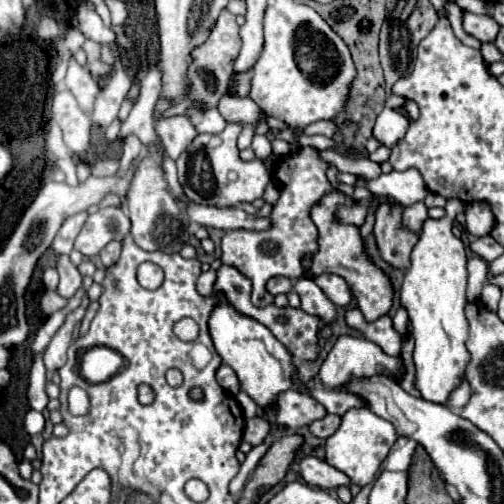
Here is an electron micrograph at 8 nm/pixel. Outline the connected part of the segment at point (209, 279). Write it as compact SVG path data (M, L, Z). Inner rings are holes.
M211 268L211 270L207 270L207 272L203 272L201 276L199 276L199 280L197 280L197 292L201 294L201 296L211 296L213 294L213 286L215 286L215 278L217 278L217 274L215 274L215 270Z

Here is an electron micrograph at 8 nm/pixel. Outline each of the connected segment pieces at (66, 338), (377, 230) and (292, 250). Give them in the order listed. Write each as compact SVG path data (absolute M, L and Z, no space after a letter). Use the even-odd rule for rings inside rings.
M83 298L83 306L77 308L75 312L71 312L65 320L65 324L59 328L59 332L53 336L53 340L49 342L45 354L43 354L43 362L45 362L45 368L47 368L47 376L53 376L65 362L67 362L67 348L73 340L73 330L75 330L75 324L81 322L81 318L85 316L85 308L87 308L89 300Z
M381 204L375 216L373 234L381 258L391 268L407 270L413 244L417 244L419 236L401 226L401 206L391 208L387 204Z
M301 146L291 154L277 158L271 166L273 180L279 184L279 200L273 204L269 214L271 226L267 230L229 230L221 240L221 262L237 268L243 276L253 282L251 302L259 308L273 304L273 296L265 290L265 284L273 276L301 278L303 276L303 258L315 254L317 244L317 226L313 224L309 212L311 208L335 188L327 180L329 162L319 158L319 150L313 146Z

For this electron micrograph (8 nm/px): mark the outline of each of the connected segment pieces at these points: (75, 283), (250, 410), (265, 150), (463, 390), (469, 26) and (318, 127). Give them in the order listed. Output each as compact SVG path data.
M59 256L57 260L57 272L59 272L59 286L57 286L57 294L63 298L71 298L77 288L81 286L81 274L77 272L77 266L73 266L69 262L69 256Z
M239 390L239 394L237 394L235 398L237 398L237 402L241 404L241 408L243 408L243 412L245 412L247 418L253 418L253 416L257 414L257 404L255 404L243 390Z
M257 134L257 136L253 138L251 148L253 148L255 156L261 158L261 160L267 160L267 158L271 156L271 140L269 140L267 136L259 136L259 134Z
M465 380L465 382L451 394L449 406L459 406L459 408L463 408L463 406L469 402L469 396L471 396L471 386L469 386L469 382Z
M463 12L463 28L479 42L493 42L499 32L499 24L489 14L473 14L473 12Z
M319 120L319 122L313 122L313 124L309 124L305 130L303 130L303 134L307 134L307 136L313 136L313 134L323 134L323 136L335 136L335 132L337 132L337 128L335 128L335 122L331 122L331 120Z

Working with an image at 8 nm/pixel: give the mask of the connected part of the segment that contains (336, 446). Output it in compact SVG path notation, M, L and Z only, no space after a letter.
M365 406L351 408L341 416L341 424L335 430L335 434L331 434L325 442L327 464L341 470L343 474L349 476L353 484L363 488L375 478L377 470L381 468L381 462L387 458L395 440L397 440L397 432L389 420L379 418Z

